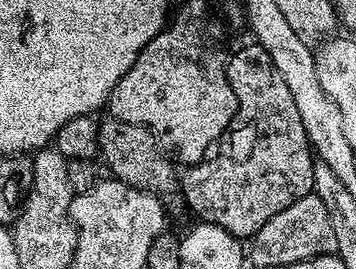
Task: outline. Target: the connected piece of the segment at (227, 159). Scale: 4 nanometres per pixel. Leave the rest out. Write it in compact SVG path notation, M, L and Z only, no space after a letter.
M249 43L232 52L228 59L228 79L236 97L236 115L232 123L214 152L200 162L185 165L180 174L185 207L193 210L197 219L217 225L239 240L251 239L272 216L300 197L313 193L316 167L306 128L302 128L302 116L298 116L298 107L294 105L294 96L290 96L290 88L286 88L286 80L278 76L270 54L259 43Z

